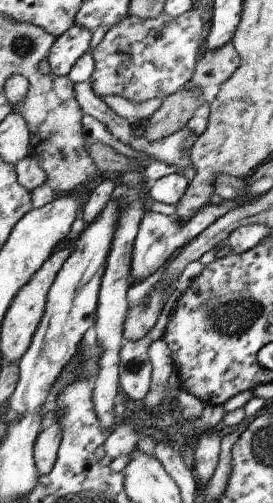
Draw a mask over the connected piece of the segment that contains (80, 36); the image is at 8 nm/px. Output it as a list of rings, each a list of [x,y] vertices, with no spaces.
[[[73,25],[50,48],[48,61],[50,71],[57,76],[67,76],[76,60],[90,49],[92,31]]]

